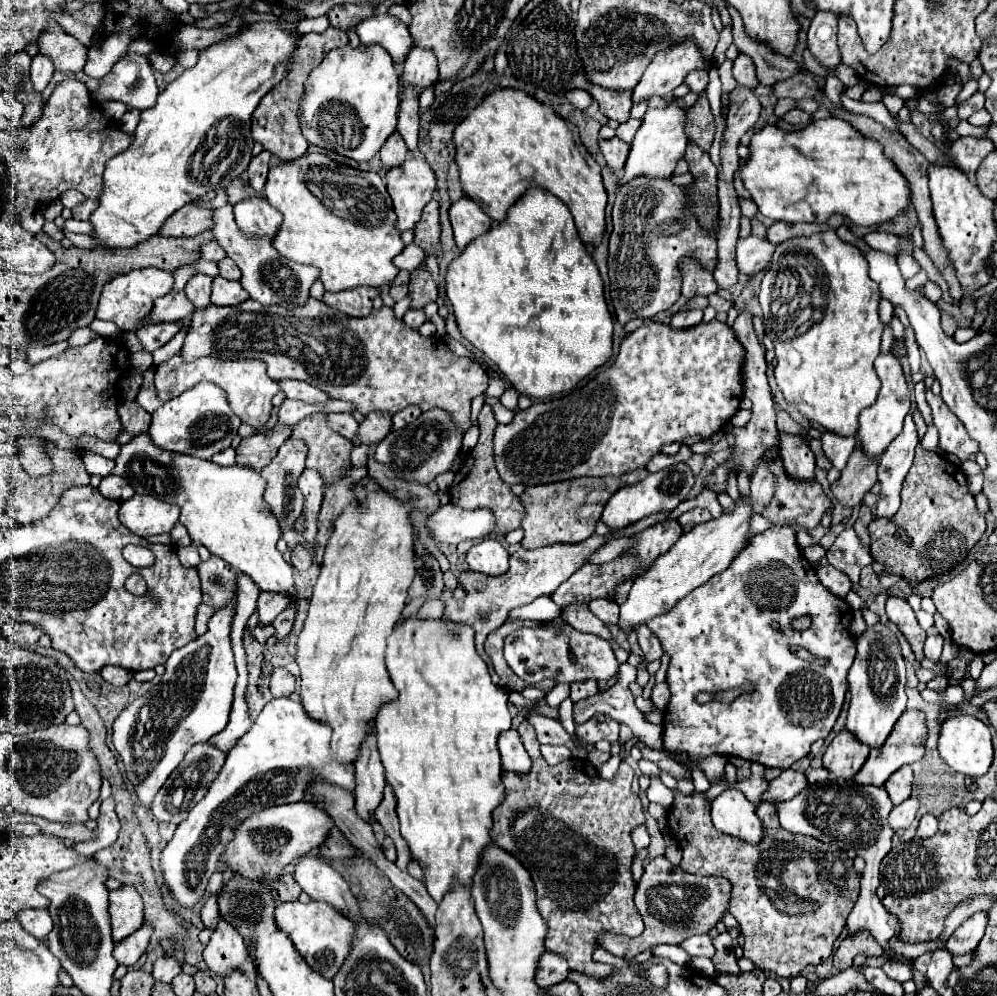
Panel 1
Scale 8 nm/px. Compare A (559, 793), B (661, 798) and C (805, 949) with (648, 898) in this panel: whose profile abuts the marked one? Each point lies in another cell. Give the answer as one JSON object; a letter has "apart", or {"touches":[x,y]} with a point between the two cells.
{"A":{"touches":[637,912]},"B":"apart","C":{"touches":[712,875]}}

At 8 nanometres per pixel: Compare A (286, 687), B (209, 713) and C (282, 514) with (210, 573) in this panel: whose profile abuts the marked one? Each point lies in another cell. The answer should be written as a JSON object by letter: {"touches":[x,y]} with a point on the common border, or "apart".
{"A":"apart","B":{"touches":[224,607]},"C":"apart"}

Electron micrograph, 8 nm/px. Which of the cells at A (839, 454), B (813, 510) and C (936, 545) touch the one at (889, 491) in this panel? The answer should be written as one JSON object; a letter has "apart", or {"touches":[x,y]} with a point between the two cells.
{"A":"apart","B":"apart","C":{"touches":[901,488]}}

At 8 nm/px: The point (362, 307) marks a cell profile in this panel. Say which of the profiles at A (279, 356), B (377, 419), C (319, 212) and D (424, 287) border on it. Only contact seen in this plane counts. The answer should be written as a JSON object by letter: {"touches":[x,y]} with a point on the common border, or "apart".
{"A":{"touches":[344,313]},"B":"apart","C":{"touches":[353,289]},"D":"apart"}

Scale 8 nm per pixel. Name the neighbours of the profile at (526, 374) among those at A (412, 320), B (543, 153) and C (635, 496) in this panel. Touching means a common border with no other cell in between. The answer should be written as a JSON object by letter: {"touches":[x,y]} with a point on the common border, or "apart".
{"A":"apart","B":{"touches":[519,198]},"C":"apart"}

